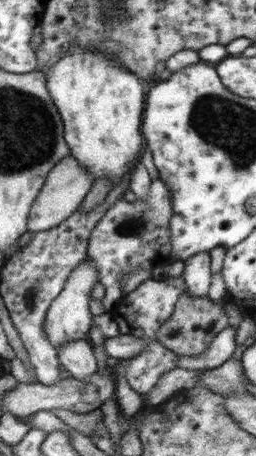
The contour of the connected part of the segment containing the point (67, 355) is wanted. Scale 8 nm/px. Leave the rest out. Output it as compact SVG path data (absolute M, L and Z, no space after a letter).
M69 340L56 348L62 369L71 373L75 380L85 380L97 372L97 358L93 355L92 344L87 340Z

